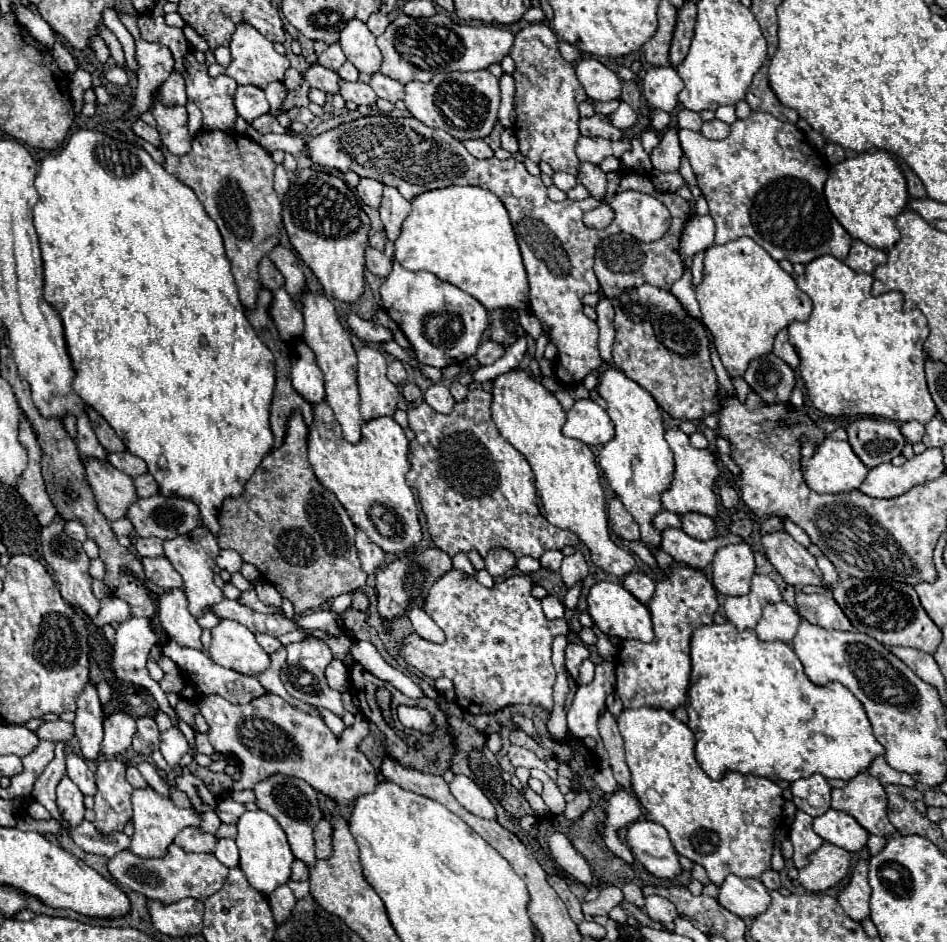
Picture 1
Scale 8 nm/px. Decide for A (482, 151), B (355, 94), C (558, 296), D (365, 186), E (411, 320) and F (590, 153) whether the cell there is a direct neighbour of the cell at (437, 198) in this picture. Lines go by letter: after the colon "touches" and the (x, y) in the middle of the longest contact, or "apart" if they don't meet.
A: apart
B: apart
C: touches (508, 217)
D: apart
E: touches (444, 281)
F: apart

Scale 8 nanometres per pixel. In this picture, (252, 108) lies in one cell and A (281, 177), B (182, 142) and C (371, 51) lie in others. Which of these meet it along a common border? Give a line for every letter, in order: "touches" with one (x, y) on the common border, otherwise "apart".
A: apart
B: apart
C: apart

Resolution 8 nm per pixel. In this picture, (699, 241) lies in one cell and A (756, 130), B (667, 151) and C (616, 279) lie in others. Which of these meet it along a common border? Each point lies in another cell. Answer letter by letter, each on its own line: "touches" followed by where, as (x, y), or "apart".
A: touches (715, 226)
B: apart
C: touches (679, 242)

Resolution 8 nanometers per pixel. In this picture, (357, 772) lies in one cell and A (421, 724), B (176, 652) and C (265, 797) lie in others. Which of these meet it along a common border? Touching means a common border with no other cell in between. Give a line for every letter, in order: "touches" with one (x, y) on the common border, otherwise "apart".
A: apart
B: touches (231, 701)
C: touches (291, 776)

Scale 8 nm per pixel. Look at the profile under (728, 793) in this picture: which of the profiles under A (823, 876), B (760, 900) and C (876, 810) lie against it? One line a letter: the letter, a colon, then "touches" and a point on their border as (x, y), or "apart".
A: apart
B: touches (739, 876)
C: apart

